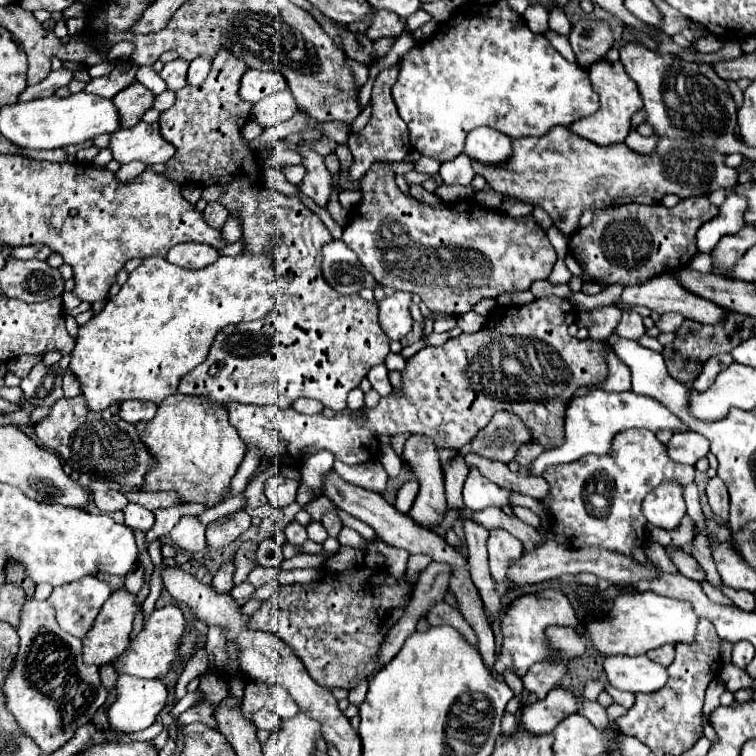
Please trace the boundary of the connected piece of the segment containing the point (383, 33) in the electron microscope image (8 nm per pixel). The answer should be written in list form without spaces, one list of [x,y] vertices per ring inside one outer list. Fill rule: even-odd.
[[[377,11],[375,19],[371,23],[371,29],[367,29],[367,39],[369,41],[377,41],[383,37],[399,37],[403,33],[405,25],[399,17],[395,17],[395,13],[383,13]]]

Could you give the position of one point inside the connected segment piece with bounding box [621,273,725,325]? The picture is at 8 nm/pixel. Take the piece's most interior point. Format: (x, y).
(666, 293)

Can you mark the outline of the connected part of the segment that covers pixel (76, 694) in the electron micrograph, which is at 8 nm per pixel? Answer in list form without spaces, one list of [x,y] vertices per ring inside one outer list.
[[[25,601],[17,635],[19,651],[1,687],[5,709],[15,717],[17,727],[39,745],[41,753],[49,755],[65,745],[77,727],[93,719],[93,713],[105,703],[107,691],[99,681],[97,667],[83,663],[81,641],[59,629],[47,601]]]

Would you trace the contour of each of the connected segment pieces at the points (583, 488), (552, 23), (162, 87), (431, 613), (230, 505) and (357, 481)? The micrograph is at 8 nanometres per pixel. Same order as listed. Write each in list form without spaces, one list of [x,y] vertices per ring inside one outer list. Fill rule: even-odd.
[[[631,429],[615,437],[615,445],[607,457],[583,457],[583,461],[571,465],[553,465],[543,475],[551,489],[555,489],[555,497],[543,503],[555,513],[551,529],[557,543],[571,549],[595,545],[633,557],[633,549],[647,543],[647,519],[641,513],[645,495],[663,481],[675,481],[679,485],[691,483],[695,467],[673,461],[655,433]]]
[[[555,7],[551,9],[551,13],[549,13],[549,29],[553,29],[553,31],[567,37],[567,33],[571,29],[571,23],[569,23],[569,19],[565,17],[565,13],[561,9],[555,9]]]
[[[139,67],[139,69],[137,69],[135,79],[137,79],[141,85],[145,85],[147,89],[151,89],[155,95],[159,95],[159,93],[167,91],[165,81],[155,73],[155,69],[153,69],[153,67]]]
[[[445,601],[435,603],[429,611],[427,611],[427,621],[429,625],[453,625],[455,629],[459,629],[459,633],[463,633],[463,637],[467,637],[467,641],[471,641],[471,645],[475,645],[475,633],[473,629],[467,625],[467,621],[463,619],[463,615],[451,607]]]
[[[244,491],[241,493],[220,502],[213,508],[207,509],[205,513],[201,513],[199,515],[199,519],[203,519],[203,523],[207,525],[209,521],[215,521],[221,517],[224,517],[230,513],[233,513],[239,509],[243,509],[245,507],[245,497]]]
[[[335,461],[333,469],[337,471],[337,475],[353,485],[363,485],[369,491],[375,493],[383,493],[385,485],[387,485],[387,473],[381,467],[379,461],[371,461],[371,465],[359,465],[359,469],[343,465],[341,461]]]

